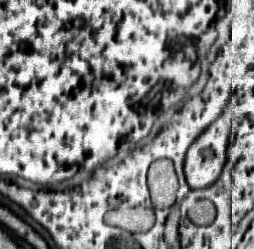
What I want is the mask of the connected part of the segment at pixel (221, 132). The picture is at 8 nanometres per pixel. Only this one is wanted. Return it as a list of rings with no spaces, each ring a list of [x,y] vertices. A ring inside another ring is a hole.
[[[226,108],[188,148],[184,176],[190,188],[206,188],[218,180],[226,164],[226,146],[230,138],[230,110]]]

